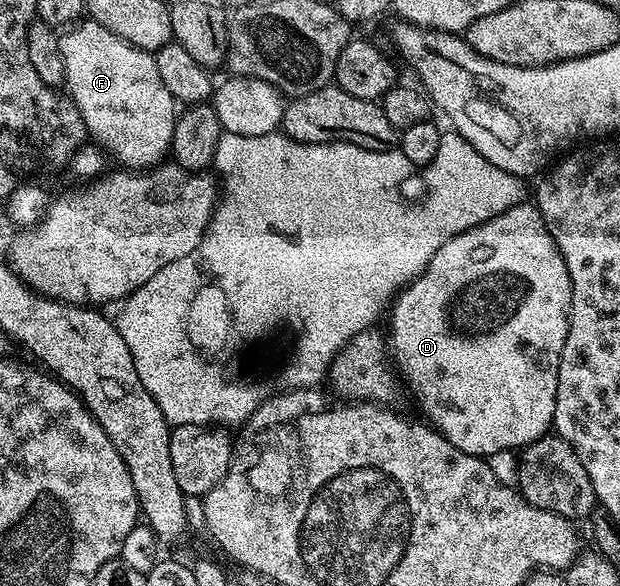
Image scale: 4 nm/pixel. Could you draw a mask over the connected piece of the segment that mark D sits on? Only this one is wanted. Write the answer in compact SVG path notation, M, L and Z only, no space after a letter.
M516 204L501 212L495 218L485 220L479 226L469 228L457 236L453 236L429 260L429 264L414 282L408 282L398 291L394 299L395 311L391 314L391 334L389 333L389 350L393 355L396 367L403 369L407 382L420 394L427 398L431 394L431 386L443 406L435 410L435 418L444 422L441 433L448 442L452 442L461 452L466 454L499 454L502 450L515 450L528 446L552 429L555 420L555 401L557 400L557 372L561 360L561 348L565 348L565 336L571 319L571 277L567 271L565 260L555 246L553 236L543 223L538 206L534 204Z

